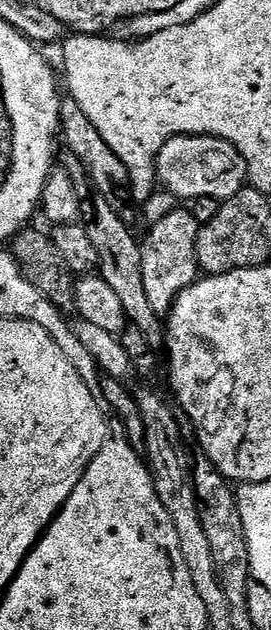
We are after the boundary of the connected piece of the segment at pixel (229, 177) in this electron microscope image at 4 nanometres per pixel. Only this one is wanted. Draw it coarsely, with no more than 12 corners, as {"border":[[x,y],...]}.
{"border":[[219,137],[164,143],[156,177],[186,203],[225,203],[248,185],[244,155]]}

